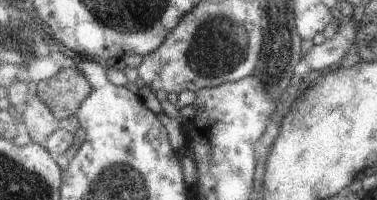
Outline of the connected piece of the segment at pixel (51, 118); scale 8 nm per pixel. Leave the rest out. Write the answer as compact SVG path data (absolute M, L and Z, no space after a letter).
M38 95L24 108L24 126L31 140L45 145L46 141L60 129L60 119Z

